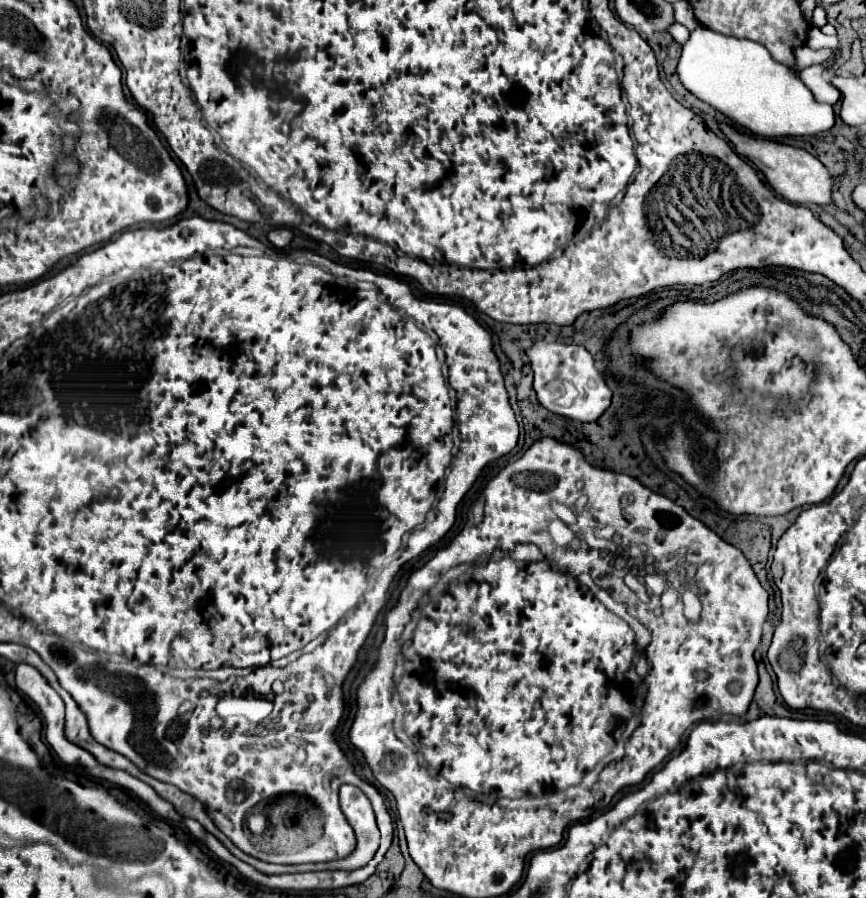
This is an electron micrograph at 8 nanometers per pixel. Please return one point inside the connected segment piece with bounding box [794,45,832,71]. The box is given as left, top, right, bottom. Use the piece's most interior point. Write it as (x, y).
(805, 56)

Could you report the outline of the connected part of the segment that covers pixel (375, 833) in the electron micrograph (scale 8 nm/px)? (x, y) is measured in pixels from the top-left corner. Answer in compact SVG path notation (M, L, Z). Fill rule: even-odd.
M354 785L340 787L340 809L346 815L350 827L356 835L356 849L350 857L342 857L338 861L330 861L328 869L358 869L364 867L378 849L380 831L376 827L374 811L368 797Z

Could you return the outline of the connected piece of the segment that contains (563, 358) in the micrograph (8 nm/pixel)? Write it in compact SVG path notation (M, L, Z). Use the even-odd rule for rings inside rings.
M536 341L528 351L528 363L534 371L534 391L538 401L552 413L576 419L576 421L596 421L608 407L612 391L598 373L592 355L580 345L566 343L546 343Z

